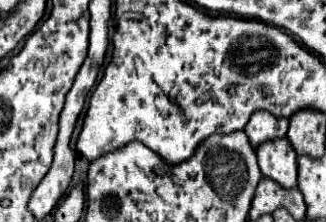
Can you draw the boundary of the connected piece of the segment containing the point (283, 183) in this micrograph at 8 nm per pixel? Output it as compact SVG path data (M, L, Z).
M278 139L278 141L266 141L256 149L258 165L264 177L276 181L282 189L294 189L296 187L296 153L290 145L290 141Z

